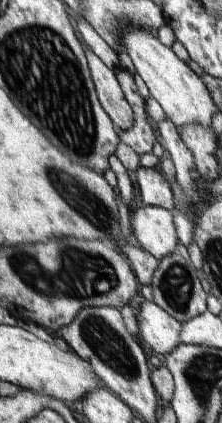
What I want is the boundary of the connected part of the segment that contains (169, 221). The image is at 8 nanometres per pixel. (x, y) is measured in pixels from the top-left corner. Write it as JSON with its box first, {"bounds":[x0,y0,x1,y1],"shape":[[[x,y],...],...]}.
{"bounds":[130,206,180,261],"shape":[[[157,206],[133,208],[130,222],[135,244],[159,261],[177,251],[180,241],[172,211]]]}

